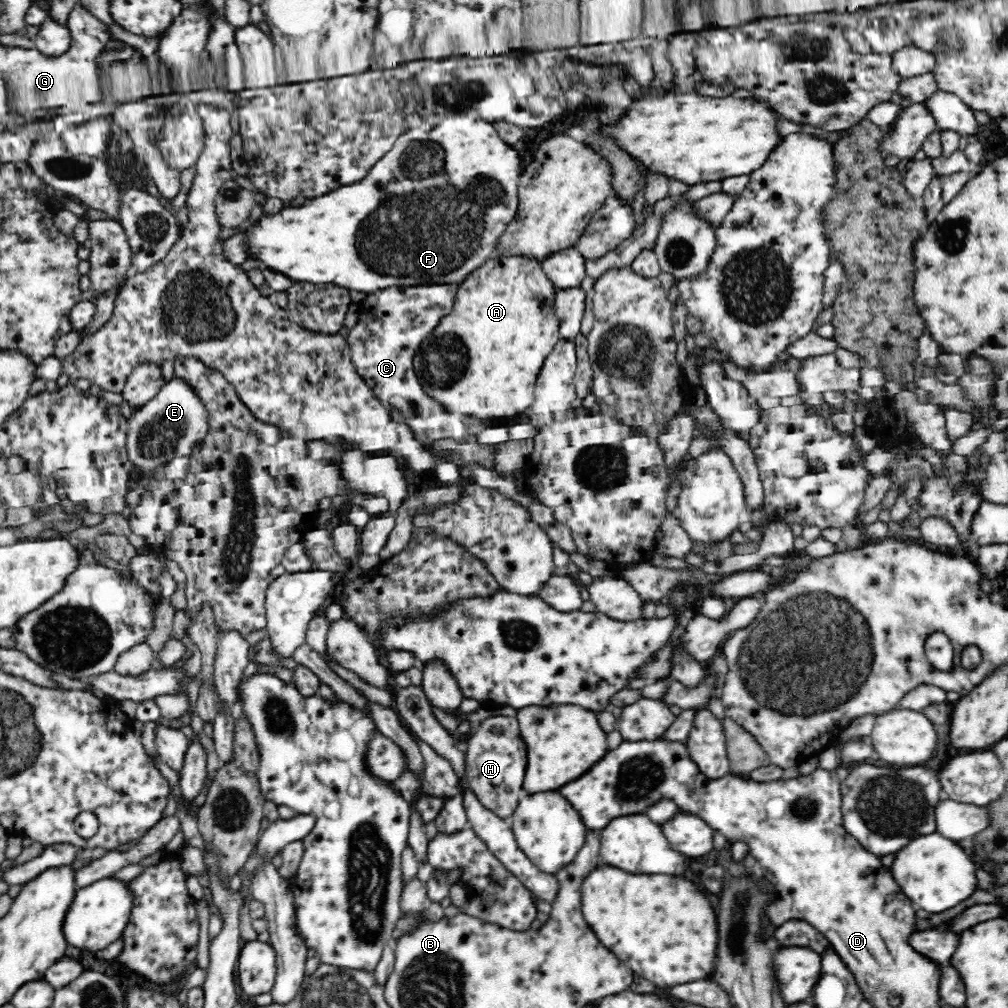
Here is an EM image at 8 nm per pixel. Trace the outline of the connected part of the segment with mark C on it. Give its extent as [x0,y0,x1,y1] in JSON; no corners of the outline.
[346,284,539,445]

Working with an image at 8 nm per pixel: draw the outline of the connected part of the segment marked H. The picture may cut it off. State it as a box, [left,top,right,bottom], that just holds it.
[465,713,526,820]

